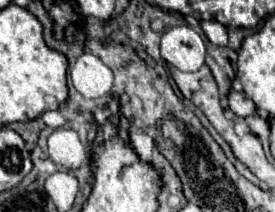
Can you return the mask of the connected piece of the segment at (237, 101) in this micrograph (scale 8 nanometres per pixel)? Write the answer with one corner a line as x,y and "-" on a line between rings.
232,90
228,96
228,108
232,108
232,112
238,116
256,114
256,104
252,104
252,100
248,100
244,92
236,92
236,90

